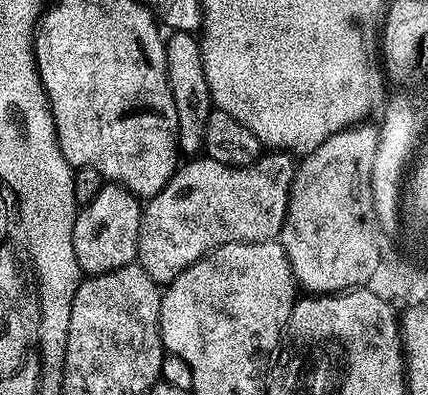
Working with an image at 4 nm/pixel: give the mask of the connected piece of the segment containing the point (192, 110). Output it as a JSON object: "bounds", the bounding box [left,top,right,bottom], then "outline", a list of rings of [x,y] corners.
{"bounds":[165,31,213,155],"outline":[[[175,31],[170,36],[166,38],[165,44],[167,47],[167,82],[173,95],[173,107],[177,107],[175,138],[178,141],[180,154],[195,155],[203,149],[207,120],[213,108],[209,79],[205,79],[203,47],[192,33]]]}

